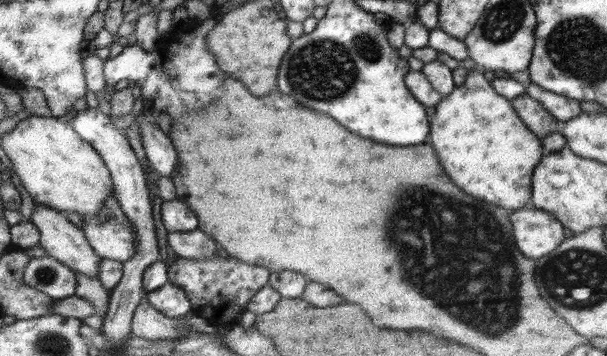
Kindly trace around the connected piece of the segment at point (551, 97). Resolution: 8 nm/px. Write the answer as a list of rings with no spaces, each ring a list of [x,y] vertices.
[[[527,71],[519,74],[519,78],[523,82],[522,85],[526,87],[525,94],[533,97],[536,101],[540,101],[546,107],[546,111],[552,117],[556,117],[558,121],[570,121],[570,119],[574,119],[574,117],[578,117],[582,113],[578,100],[558,95],[558,93],[545,90],[542,86],[536,85],[529,79]]]

